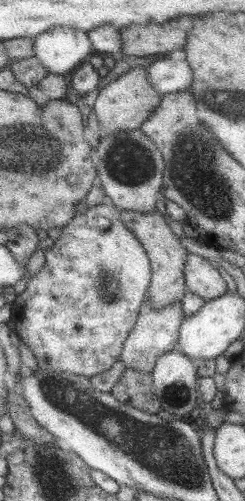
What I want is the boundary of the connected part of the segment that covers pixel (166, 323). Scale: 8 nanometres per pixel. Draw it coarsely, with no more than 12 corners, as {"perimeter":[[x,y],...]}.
{"perimeter":[[147,299],[124,345],[127,369],[153,372],[178,343],[179,301]]}

